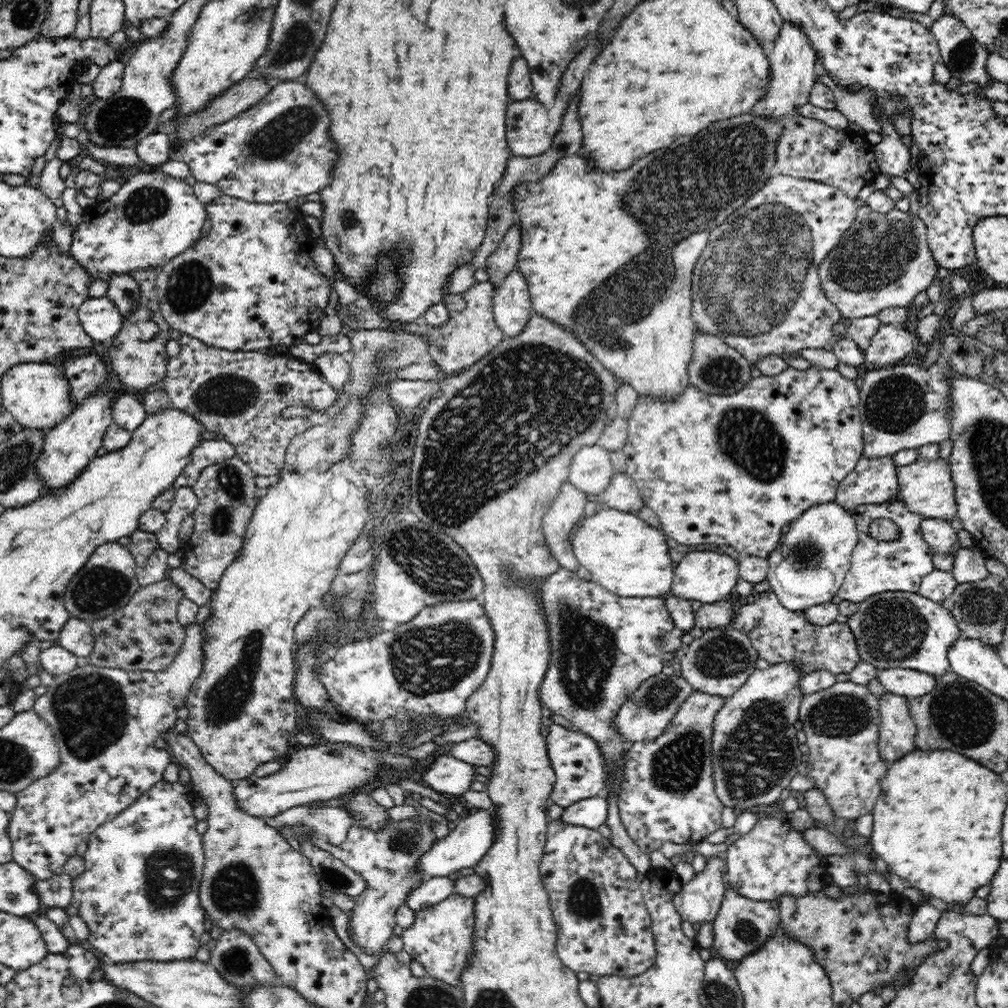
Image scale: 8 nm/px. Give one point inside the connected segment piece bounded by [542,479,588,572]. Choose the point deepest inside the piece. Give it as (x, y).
(567, 509)

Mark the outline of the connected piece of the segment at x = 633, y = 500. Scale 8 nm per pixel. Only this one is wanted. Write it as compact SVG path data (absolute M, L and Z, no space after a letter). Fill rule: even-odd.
M615 471L600 498L604 502L603 506L634 514L638 514L645 505L636 483L626 472Z

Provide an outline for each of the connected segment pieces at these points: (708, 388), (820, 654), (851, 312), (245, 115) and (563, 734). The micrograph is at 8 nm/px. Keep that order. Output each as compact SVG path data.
M698 333L693 340L693 355L688 368L689 383L708 394L728 396L744 388L751 379L751 362L718 336Z
M771 588L756 594L754 602L738 608L731 626L748 635L759 658L764 658L769 666L790 663L800 671L800 676L814 671L849 674L862 661L856 637L847 623L812 624L805 611L788 610Z
M864 205L857 210L852 226L844 233L837 247L820 264L818 274L822 293L842 314L843 319L848 321L878 316L886 308L912 306L914 297L936 279L938 269L928 245L926 225L919 216L898 209L880 214Z
M301 80L281 81L273 86L270 94L260 103L253 104L248 110L244 110L244 112L238 114L238 116L234 116L230 120L222 122L222 124L215 124L210 126L210 128L205 128L204 132L193 136L181 148L179 159L184 161L186 166L189 166L191 175L194 176L196 181L215 184L222 190L224 195L247 200L248 202L270 204L281 202L294 205L296 199L300 198L300 196L308 196L308 194L320 192L331 183L334 176L335 164L339 159L339 144L331 137L330 113L323 105L323 101L314 94L314 91Z
M552 724L547 736L547 754L556 776L552 804L558 804L565 809L575 802L605 793L610 786L608 761L600 751L598 743L584 733L572 732L558 724Z

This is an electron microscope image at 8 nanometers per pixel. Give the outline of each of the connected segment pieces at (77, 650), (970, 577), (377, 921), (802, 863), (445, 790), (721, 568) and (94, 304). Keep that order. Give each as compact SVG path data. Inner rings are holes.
M71 616L62 627L58 642L83 663L83 659L92 654L95 638L89 622Z
M961 547L953 552L954 564L952 566L952 576L959 584L966 582L976 582L988 576L988 570L984 562L986 556L981 553L975 553L972 547Z
M406 819L384 831L372 831L362 827L349 828L344 841L334 846L323 840L320 835L300 835L304 841L309 841L321 850L330 852L342 860L352 870L364 877L367 889L355 896L355 906L348 913L348 936L364 954L378 954L394 935L397 925L396 908L406 903L408 894L414 890L422 877L416 873L416 863L430 850L437 835L430 830L430 821L408 821Z
M758 816L748 834L734 837L729 843L725 852L725 882L750 900L774 900L784 894L804 896L825 887L830 883L826 861L802 839L800 833L788 820Z
M447 755L435 757L434 761L420 774L426 787L440 794L460 798L475 781L475 766L458 761Z
M691 549L684 555L681 562L675 565L670 593L686 600L698 600L698 602L703 603L722 600L736 586L735 581L739 578L737 561L738 559L730 555L710 549Z
M89 298L78 312L82 328L95 342L110 342L123 328L123 315L104 298Z

